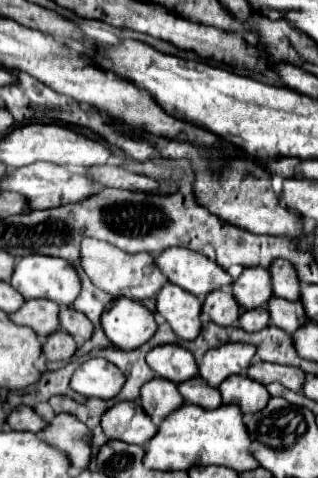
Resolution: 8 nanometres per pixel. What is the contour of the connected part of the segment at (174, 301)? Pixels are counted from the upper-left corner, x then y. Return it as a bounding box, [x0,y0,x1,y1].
[156,285,202,339]

